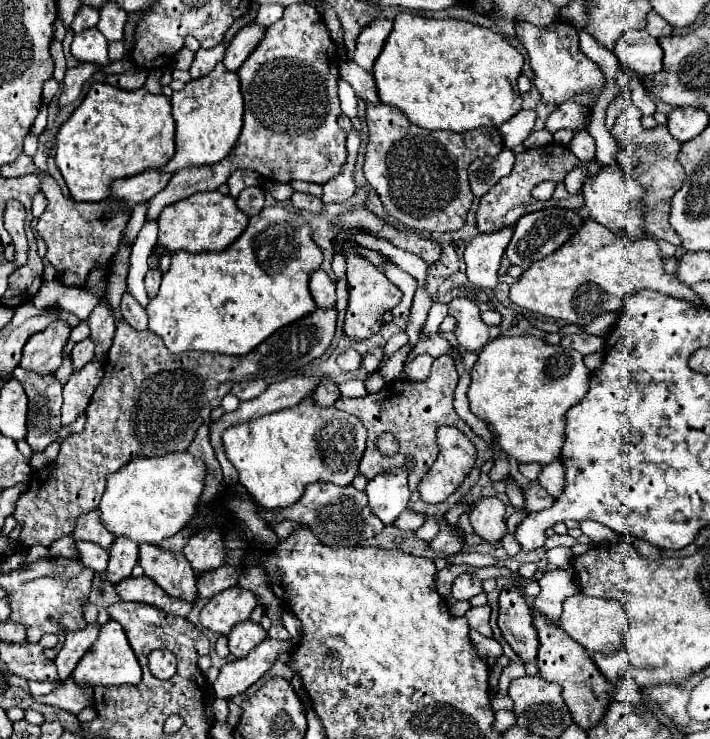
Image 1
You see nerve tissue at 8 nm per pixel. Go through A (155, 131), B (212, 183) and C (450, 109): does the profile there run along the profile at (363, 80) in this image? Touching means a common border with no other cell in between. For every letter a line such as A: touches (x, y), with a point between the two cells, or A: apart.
A: apart
B: touches (338, 69)
C: touches (375, 86)

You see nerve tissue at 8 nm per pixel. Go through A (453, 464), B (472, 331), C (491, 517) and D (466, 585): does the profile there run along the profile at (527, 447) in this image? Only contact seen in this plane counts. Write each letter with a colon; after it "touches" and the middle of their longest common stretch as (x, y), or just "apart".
A: apart
B: touches (488, 342)
C: apart
D: apart

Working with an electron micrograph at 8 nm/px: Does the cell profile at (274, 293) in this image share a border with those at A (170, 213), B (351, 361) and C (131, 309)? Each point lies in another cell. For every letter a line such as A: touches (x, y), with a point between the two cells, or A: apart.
A: touches (216, 250)
B: apart
C: touches (147, 319)

